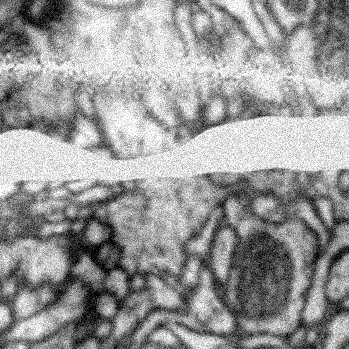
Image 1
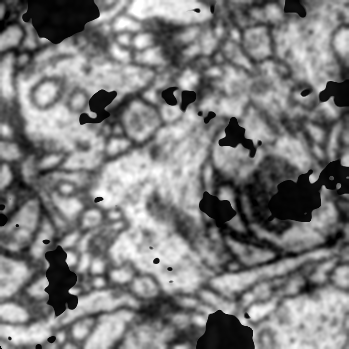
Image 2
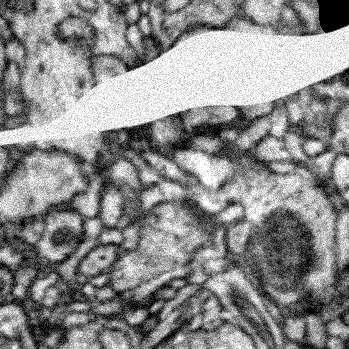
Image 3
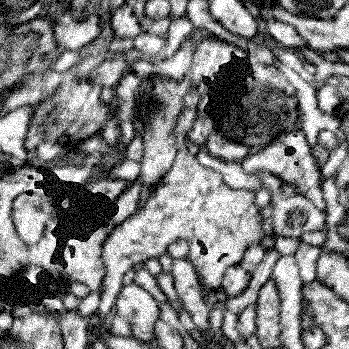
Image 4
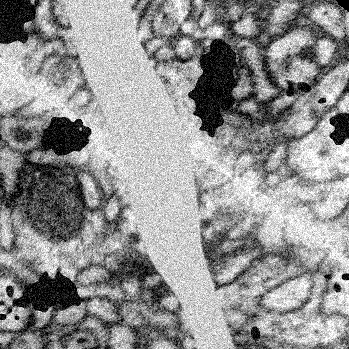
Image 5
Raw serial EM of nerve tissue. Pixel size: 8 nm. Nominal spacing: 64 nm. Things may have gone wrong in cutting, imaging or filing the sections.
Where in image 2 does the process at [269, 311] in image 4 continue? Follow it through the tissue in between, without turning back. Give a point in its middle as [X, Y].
[80, 330]

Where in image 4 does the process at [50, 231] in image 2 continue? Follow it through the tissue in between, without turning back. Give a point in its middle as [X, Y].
[169, 339]

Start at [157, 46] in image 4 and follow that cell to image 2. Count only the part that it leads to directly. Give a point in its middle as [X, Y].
[235, 55]

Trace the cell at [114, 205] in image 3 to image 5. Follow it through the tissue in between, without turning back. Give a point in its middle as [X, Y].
[249, 107]

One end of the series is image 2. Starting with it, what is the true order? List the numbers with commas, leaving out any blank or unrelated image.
2, 1, 4, 5, 3

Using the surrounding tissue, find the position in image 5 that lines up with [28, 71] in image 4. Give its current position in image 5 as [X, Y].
[288, 345]

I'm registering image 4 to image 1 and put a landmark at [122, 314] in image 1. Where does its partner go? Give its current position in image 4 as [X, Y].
[300, 226]

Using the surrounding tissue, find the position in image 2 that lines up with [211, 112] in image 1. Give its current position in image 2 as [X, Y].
[170, 113]

